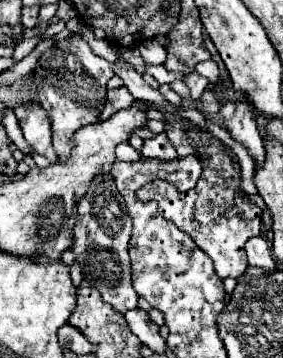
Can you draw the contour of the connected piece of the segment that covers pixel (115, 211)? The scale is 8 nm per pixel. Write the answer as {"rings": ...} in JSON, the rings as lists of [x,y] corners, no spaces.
{"rings":[[[110,173],[96,175],[92,179],[86,195],[78,201],[78,221],[76,221],[76,227],[74,227],[72,253],[74,253],[74,261],[82,267],[82,275],[88,281],[88,285],[98,289],[100,295],[102,295],[102,301],[110,303],[122,315],[126,311],[134,309],[136,303],[138,303],[138,295],[132,287],[132,275],[130,275],[130,257],[128,257],[130,233],[132,233],[132,221],[130,221],[130,215],[126,211],[126,203],[122,199],[122,195],[118,193],[116,185],[114,185],[114,177]]]}

